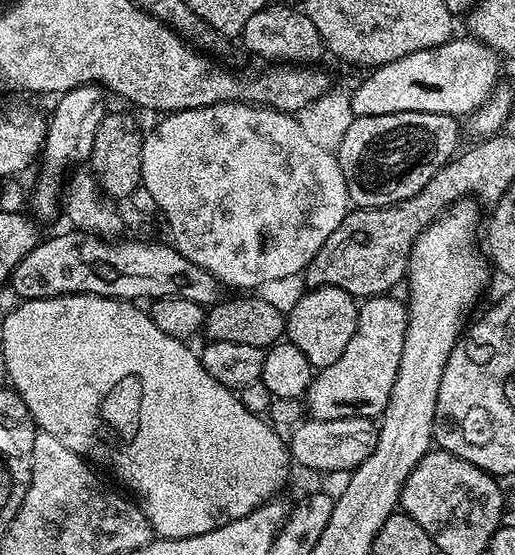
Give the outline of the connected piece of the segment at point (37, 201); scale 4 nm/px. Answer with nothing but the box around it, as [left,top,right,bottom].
[30,83,106,220]

